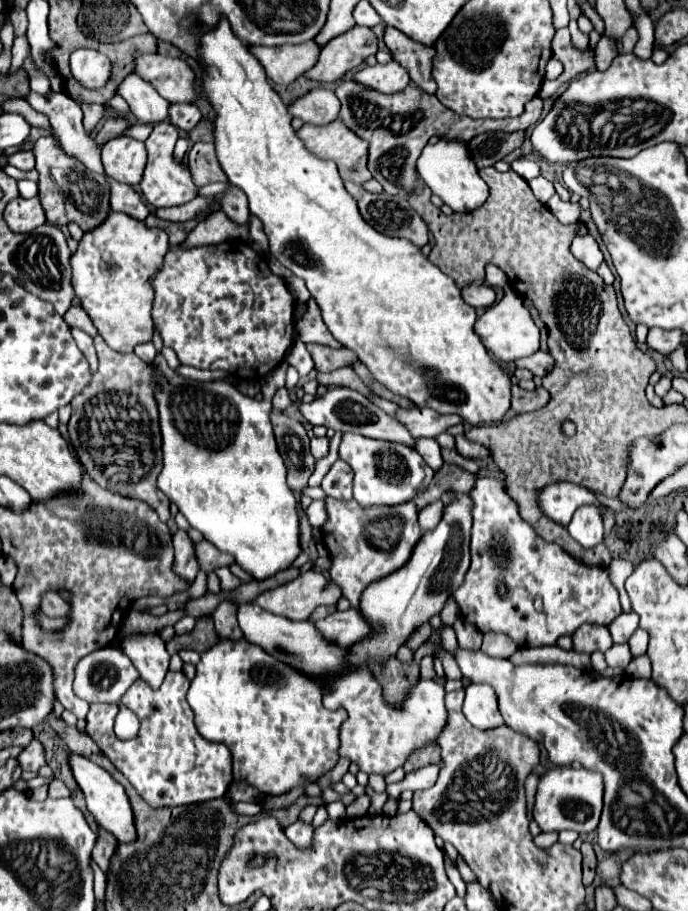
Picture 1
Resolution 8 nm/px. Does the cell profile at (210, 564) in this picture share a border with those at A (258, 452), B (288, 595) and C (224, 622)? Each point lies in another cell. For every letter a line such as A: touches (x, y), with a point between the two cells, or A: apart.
A: touches (220, 550)
B: apart
C: apart

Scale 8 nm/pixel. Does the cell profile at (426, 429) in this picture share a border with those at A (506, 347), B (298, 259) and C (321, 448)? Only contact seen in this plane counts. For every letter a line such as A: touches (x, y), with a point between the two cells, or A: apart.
A: apart
B: touches (440, 412)
C: apart

